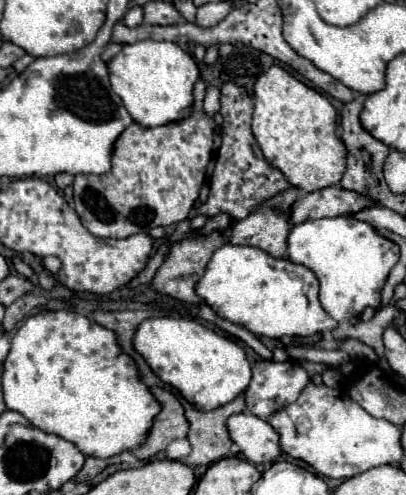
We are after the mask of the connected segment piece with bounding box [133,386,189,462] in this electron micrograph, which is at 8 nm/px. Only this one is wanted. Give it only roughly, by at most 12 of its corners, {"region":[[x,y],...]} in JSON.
{"region":[[171,390],[151,392],[163,404],[147,442],[133,452],[151,460],[189,428],[183,406]]}

